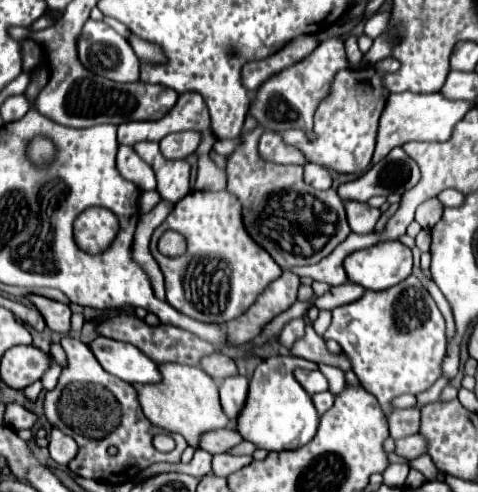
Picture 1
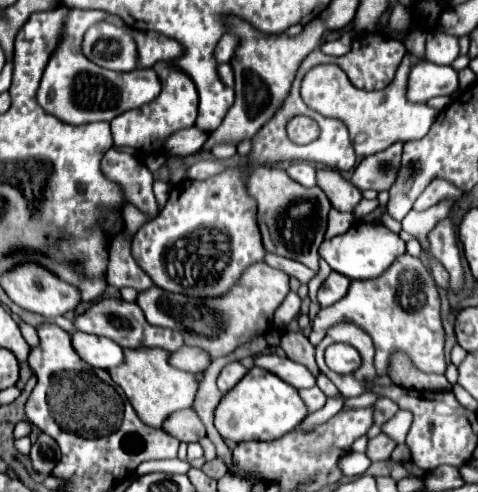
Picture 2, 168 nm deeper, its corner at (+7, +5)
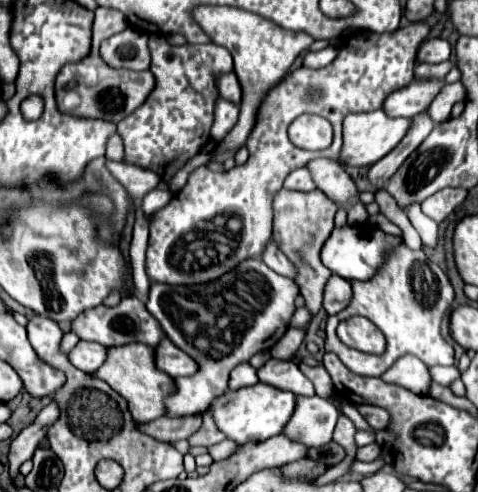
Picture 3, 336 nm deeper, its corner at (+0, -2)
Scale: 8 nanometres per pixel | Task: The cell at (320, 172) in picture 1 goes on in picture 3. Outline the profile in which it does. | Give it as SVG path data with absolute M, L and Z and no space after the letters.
M301 167L301 169L295 169L287 175L283 187L295 189L295 191L311 191L311 189L315 189L315 183L311 179L311 173L305 167Z

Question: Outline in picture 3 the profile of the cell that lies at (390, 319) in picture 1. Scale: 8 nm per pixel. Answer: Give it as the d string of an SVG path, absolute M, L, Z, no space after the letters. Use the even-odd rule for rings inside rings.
M399 243L395 249L389 251L387 261L375 277L369 281L351 281L353 287L353 297L351 303L337 315L331 315L327 319L327 341L325 341L325 351L335 351L339 359L357 375L371 375L379 377L385 373L401 355L411 353L419 357L427 367L433 365L453 365L453 347L441 337L441 319L443 313L451 307L453 303L453 287L447 277L447 273L439 265L431 265L427 255L423 251L413 251L405 243ZM417 271L417 289L419 289L419 301L415 297L415 273ZM363 315L371 319L379 331L387 339L387 347L383 355L371 355L363 353L357 349L351 349L343 345L337 337L337 325L343 319Z

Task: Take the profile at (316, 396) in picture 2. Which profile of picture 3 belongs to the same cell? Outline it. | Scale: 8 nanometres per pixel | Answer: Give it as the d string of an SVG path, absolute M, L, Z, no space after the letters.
M319 395L297 397L295 411L287 421L283 435L305 447L323 447L331 441L339 411L331 399Z

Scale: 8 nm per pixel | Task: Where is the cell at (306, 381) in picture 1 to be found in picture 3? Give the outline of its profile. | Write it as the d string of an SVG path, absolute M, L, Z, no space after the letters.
M269 359L259 371L259 381L273 385L277 389L291 391L295 395L315 395L313 383L299 371L295 361L281 361L281 359Z

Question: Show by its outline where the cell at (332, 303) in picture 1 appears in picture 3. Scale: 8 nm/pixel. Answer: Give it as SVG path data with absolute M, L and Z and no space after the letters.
M331 275L325 285L325 297L323 297L323 309L329 315L335 315L343 311L351 301L351 283L339 275Z

